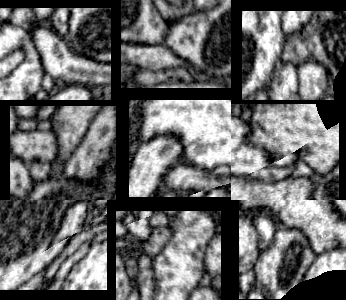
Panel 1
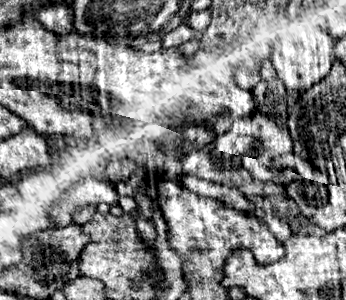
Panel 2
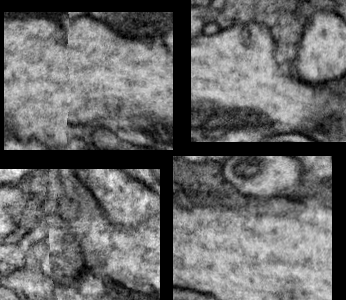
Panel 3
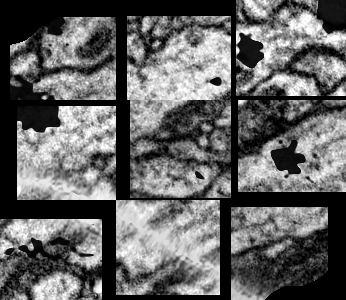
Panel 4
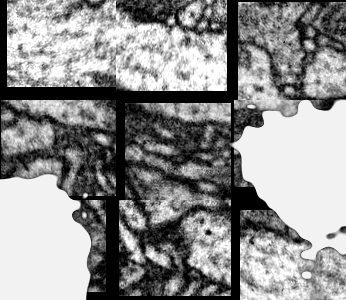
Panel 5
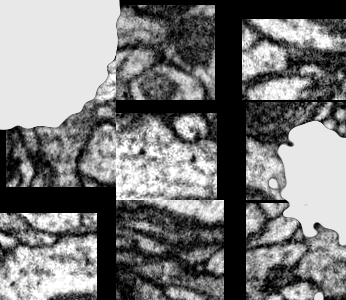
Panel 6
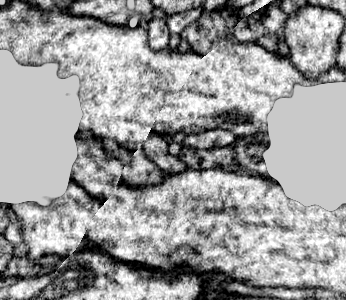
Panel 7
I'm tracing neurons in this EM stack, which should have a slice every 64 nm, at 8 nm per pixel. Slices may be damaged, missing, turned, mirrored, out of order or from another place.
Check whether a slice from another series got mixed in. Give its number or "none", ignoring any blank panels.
1

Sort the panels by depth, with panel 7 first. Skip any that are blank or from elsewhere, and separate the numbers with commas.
7, 4, 3, 5, 6, 2

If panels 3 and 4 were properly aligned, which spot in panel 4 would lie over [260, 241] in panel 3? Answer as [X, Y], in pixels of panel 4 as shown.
[327, 152]

